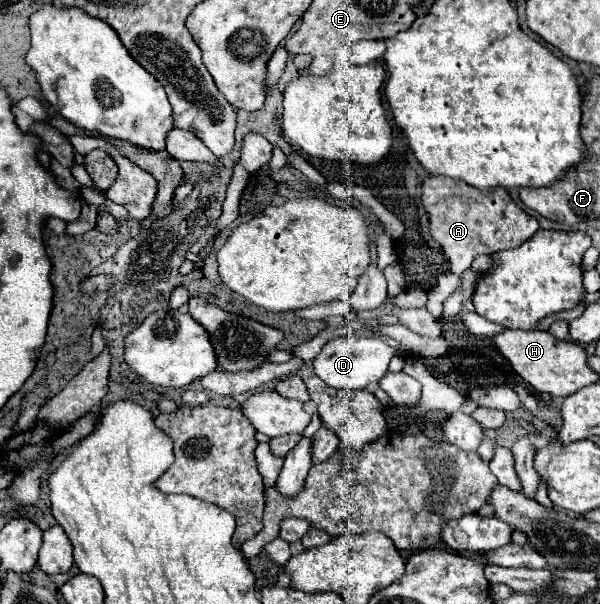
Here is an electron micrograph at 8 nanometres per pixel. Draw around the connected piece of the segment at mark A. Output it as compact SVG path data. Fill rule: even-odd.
M436 175L424 177L420 187L422 205L430 221L430 237L440 245L448 259L448 269L456 275L468 271L476 255L492 255L502 249L520 247L540 227L534 217L530 217L522 207L514 203L504 187L496 187L492 191L476 191L476 187L468 187L464 181Z

